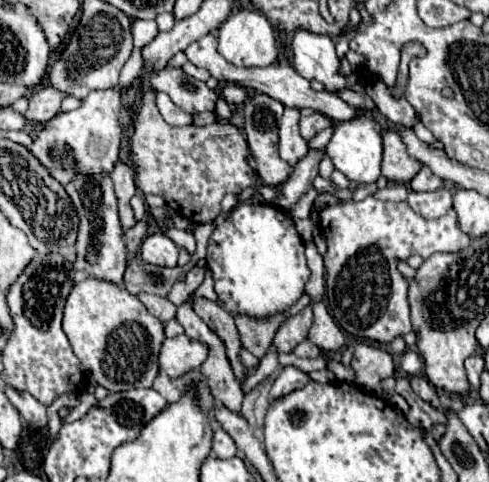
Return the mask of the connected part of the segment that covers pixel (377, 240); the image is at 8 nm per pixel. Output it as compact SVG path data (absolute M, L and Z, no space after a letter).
M373 195L363 201L339 201L325 205L319 213L321 233L327 241L327 301L331 315L355 337L391 343L395 337L411 331L411 315L407 303L407 281L397 271L397 261L411 255L431 257L433 253L461 251L471 237L461 231L455 209L439 219L417 215L407 201L381 201Z

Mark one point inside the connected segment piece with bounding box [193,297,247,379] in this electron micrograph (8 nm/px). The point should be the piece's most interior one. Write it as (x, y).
(218, 319)

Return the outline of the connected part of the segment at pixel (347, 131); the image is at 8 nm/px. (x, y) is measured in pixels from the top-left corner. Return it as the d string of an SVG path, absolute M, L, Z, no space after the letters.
M359 113L353 121L343 121L335 125L333 137L327 145L327 157L333 161L335 169L341 171L349 181L357 183L375 183L381 177L381 125L367 113Z

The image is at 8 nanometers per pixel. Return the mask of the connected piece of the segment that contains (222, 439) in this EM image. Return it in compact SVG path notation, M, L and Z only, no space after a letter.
M215 429L215 437L213 437L213 451L217 453L219 459L229 459L237 453L235 441L229 437L229 433L225 429Z

